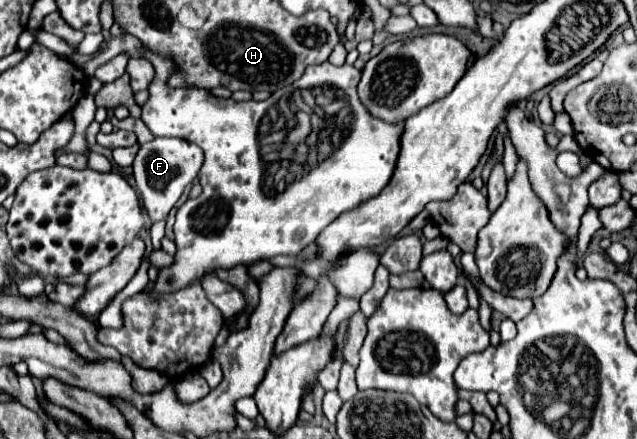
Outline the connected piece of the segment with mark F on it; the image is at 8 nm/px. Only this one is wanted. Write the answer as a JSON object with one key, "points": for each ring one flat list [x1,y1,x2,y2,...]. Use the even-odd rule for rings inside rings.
{"points":[[154,137,148,143,140,145,140,151,134,159,134,179,142,195,142,205,152,223,168,217,184,189,194,181,204,163,204,153,198,145,178,139,178,137]]}

